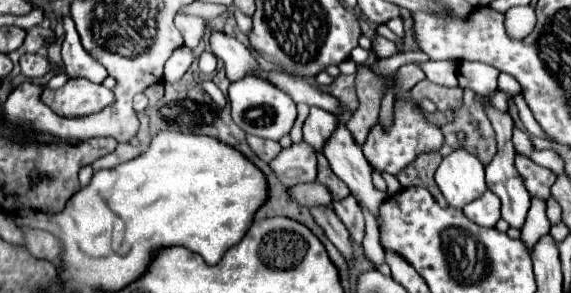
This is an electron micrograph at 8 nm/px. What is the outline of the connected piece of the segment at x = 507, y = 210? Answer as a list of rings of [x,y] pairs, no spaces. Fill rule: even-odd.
[[[483,100],[485,108],[487,108],[487,116],[493,124],[493,130],[497,134],[497,154],[493,156],[493,160],[489,162],[489,166],[485,166],[485,180],[487,180],[487,188],[499,196],[501,200],[501,216],[505,222],[509,222],[511,228],[517,228],[521,230],[523,224],[525,224],[525,218],[527,218],[527,210],[529,210],[529,202],[531,202],[531,194],[527,192],[527,188],[523,186],[523,178],[521,174],[517,172],[515,168],[515,148],[513,148],[513,142],[511,142],[511,130],[513,130],[513,120],[507,112],[499,112],[495,110],[487,100]]]

